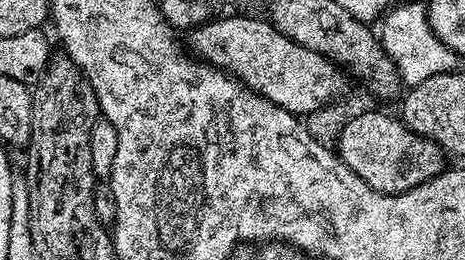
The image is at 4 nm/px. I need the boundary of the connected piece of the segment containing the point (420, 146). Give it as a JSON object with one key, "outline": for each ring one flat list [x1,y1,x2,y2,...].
{"outline":[[366,109,362,116,354,117,343,127,336,142,336,151,342,162,358,174,365,183,380,193,399,195,444,169,444,152,432,139,417,135,408,129,401,118,385,115,382,111]]}

